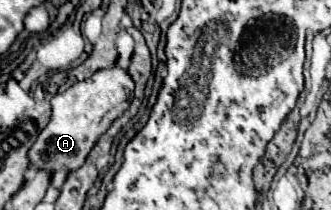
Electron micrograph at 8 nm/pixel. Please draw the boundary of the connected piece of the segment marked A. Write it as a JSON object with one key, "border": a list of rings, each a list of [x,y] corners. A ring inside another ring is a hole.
{"border":[[[122,67],[100,69],[92,77],[74,83],[64,93],[54,95],[50,101],[52,119],[42,129],[36,143],[28,151],[30,161],[40,161],[40,167],[48,169],[50,173],[64,167],[68,171],[82,167],[98,137],[112,125],[114,119],[118,119],[130,107],[132,97],[134,97],[134,81],[130,79],[130,73]]]}

